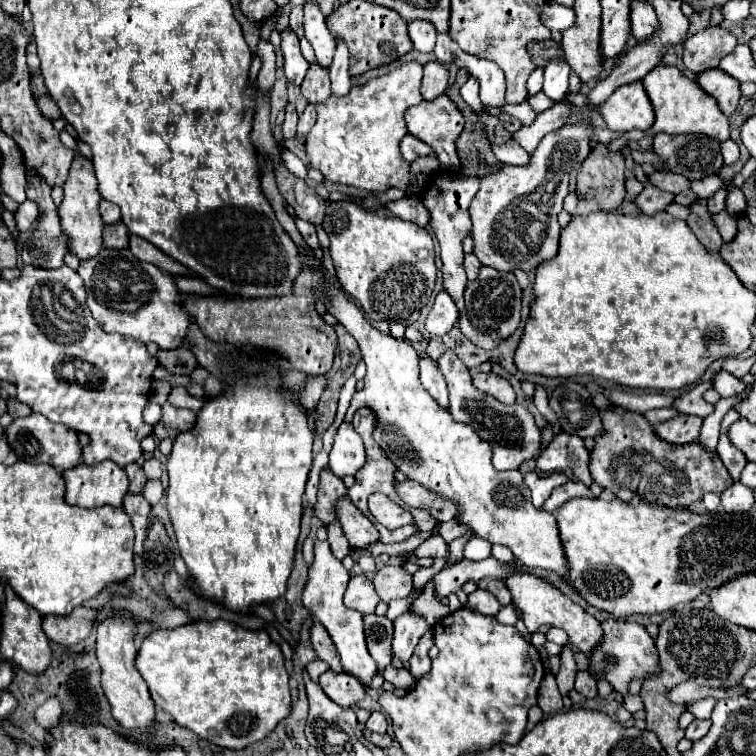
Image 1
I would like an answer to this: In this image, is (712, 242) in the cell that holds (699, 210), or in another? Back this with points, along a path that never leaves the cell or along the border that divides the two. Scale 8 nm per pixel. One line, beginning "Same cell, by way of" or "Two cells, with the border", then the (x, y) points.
Same cell, by way of (706, 227)

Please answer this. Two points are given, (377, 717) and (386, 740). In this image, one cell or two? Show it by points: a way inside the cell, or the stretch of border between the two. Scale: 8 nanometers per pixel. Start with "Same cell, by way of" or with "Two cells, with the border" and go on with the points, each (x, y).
Two cells, with the border (363, 727), (366, 727), (368, 730), (371, 730), (372, 732), (386, 733)

